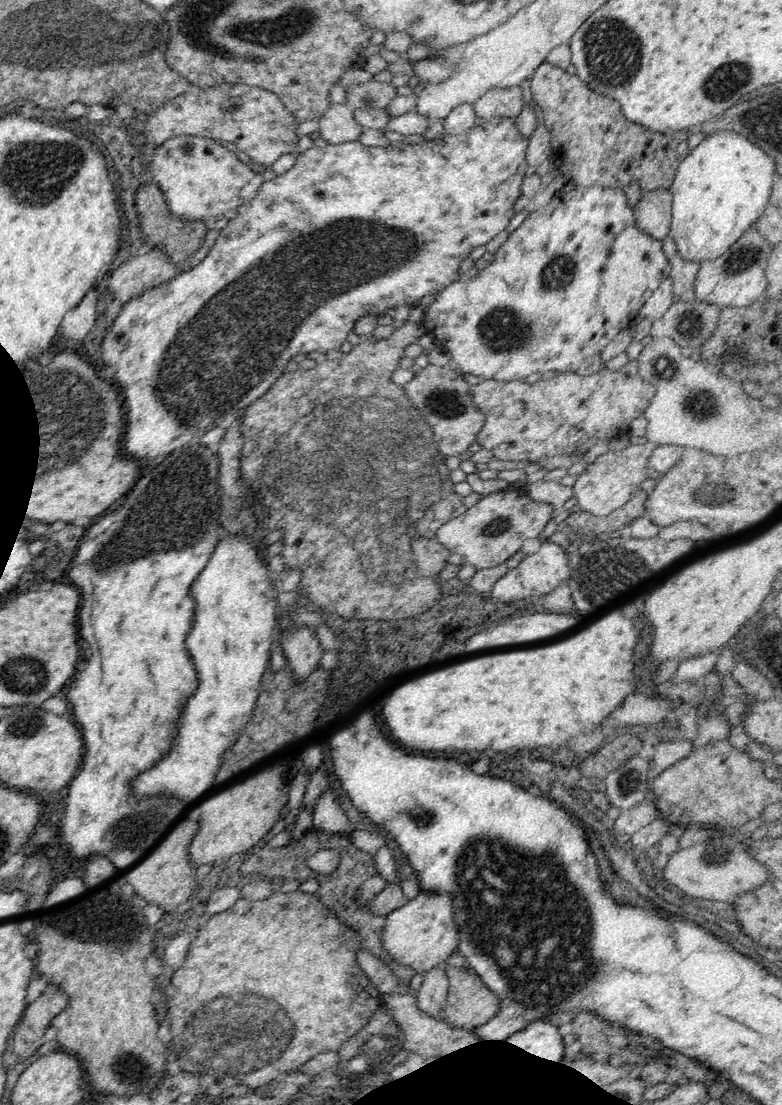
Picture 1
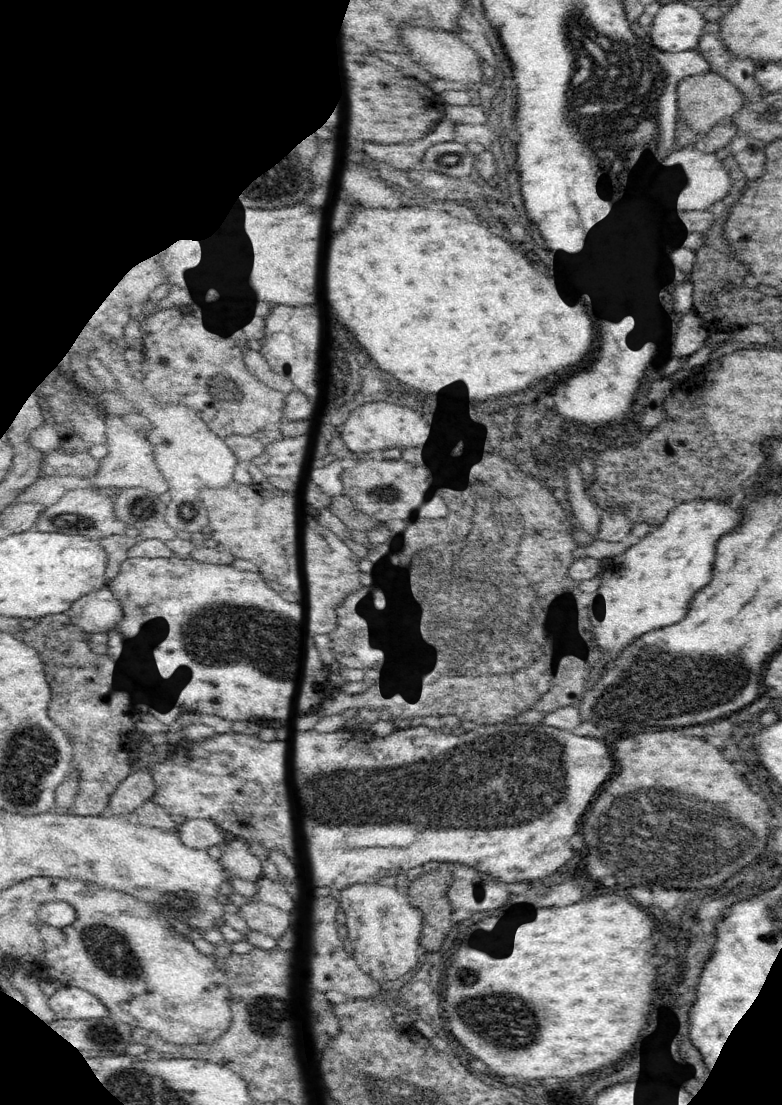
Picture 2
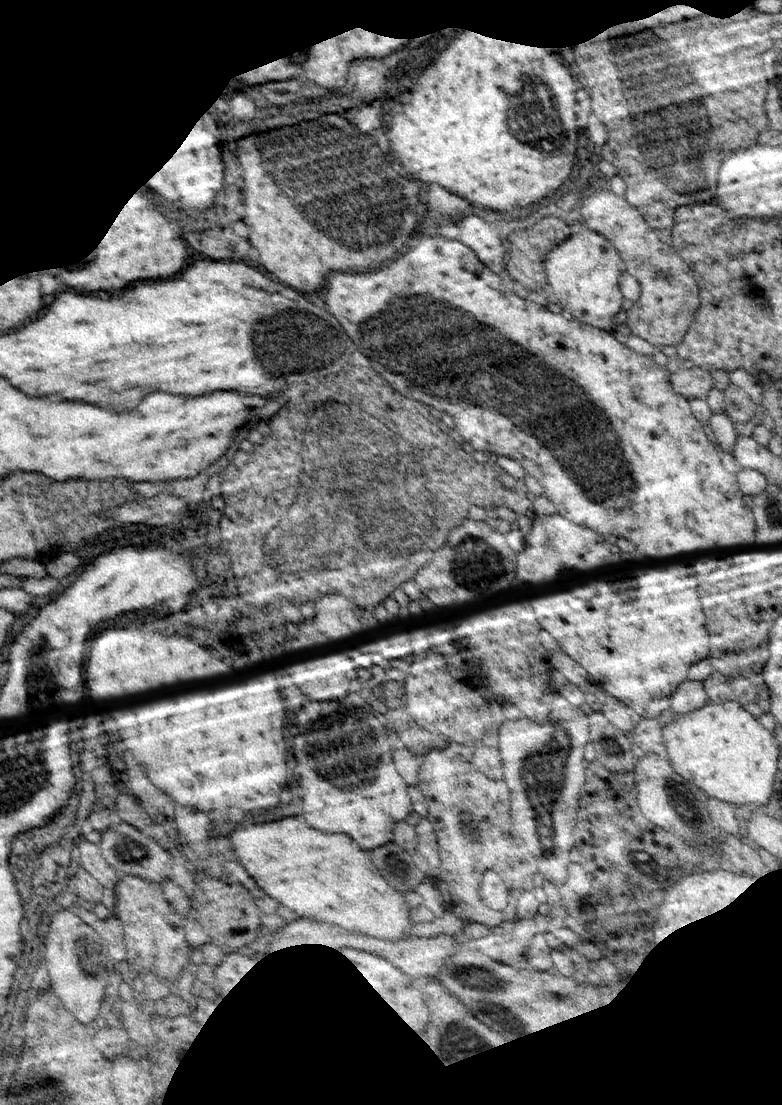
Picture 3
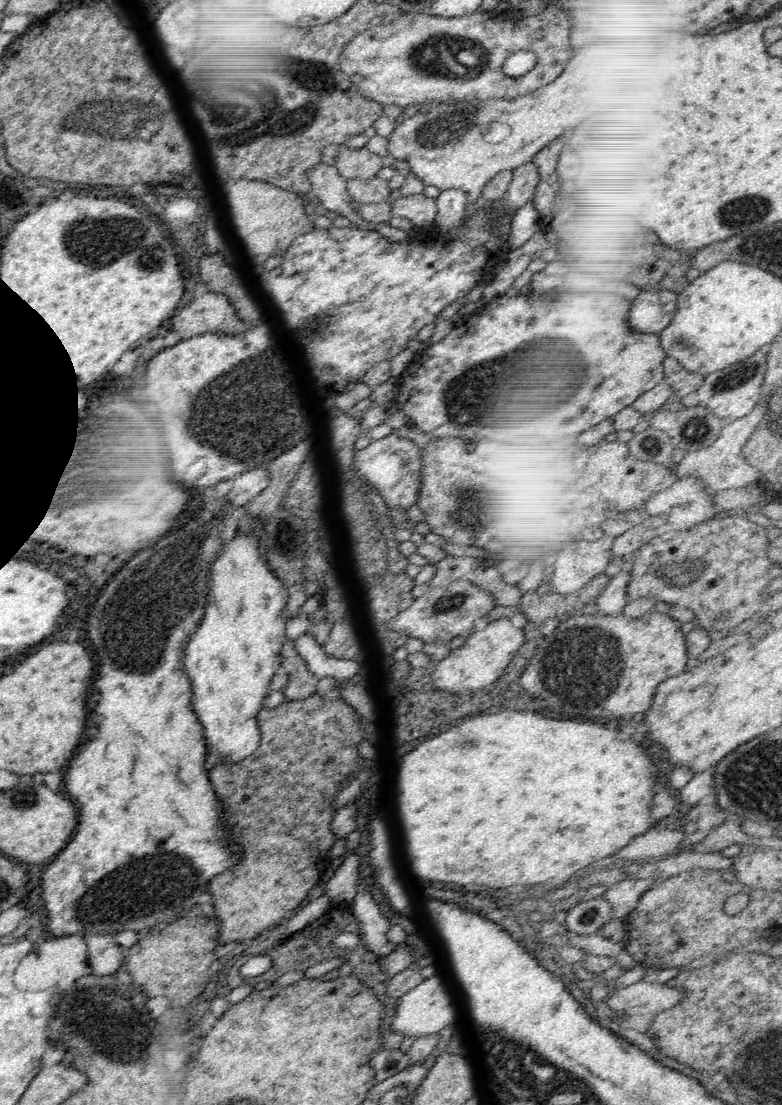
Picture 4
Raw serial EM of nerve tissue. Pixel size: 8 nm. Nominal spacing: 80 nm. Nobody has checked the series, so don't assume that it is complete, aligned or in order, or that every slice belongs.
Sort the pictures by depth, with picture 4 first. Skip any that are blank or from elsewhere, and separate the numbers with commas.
4, 2, 1, 3

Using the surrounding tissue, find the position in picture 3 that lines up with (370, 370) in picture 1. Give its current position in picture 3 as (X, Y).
(474, 491)

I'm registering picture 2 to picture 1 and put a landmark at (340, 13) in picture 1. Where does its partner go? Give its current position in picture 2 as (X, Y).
(242, 997)

